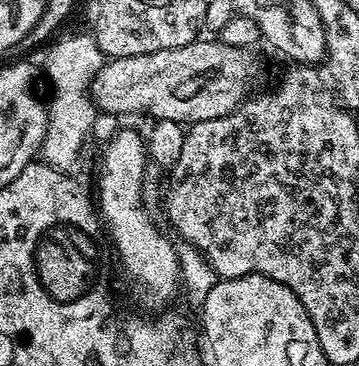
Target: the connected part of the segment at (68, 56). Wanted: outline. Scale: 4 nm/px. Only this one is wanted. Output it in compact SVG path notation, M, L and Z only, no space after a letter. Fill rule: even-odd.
M91 32L72 33L69 37L64 37L61 41L58 40L51 42L52 50L49 51L48 58L44 61L44 69L48 72L48 81L52 84L52 101L50 97L46 105L48 126L42 146L42 161L45 165L51 165L53 169L72 171L72 168L76 165L76 160L80 157L80 152L84 149L84 132L87 131L88 125L94 124L96 117L98 118L98 110L92 100L90 90L93 81L100 73L101 67L105 65L106 58Z

